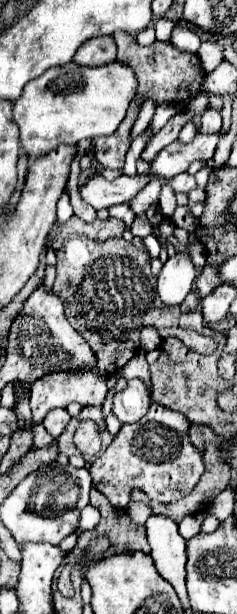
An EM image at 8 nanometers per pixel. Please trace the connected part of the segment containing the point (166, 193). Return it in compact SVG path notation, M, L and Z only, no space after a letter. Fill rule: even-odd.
M164 186L159 195L158 206L162 210L162 214L166 218L172 216L172 212L176 210L176 198L174 198L174 191L169 186Z

